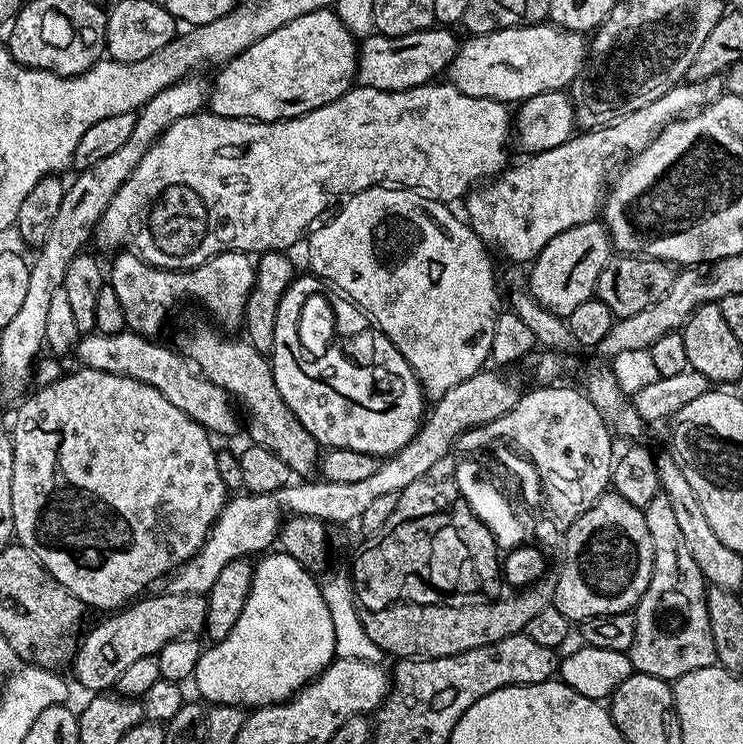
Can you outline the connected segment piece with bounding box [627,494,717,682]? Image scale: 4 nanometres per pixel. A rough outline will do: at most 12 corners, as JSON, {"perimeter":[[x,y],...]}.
{"perimeter":[[668,497],[636,603],[633,669],[674,682],[717,663],[708,588]]}

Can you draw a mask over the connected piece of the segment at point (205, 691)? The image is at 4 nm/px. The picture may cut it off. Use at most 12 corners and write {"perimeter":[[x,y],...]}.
{"perimeter":[[261,555],[201,701],[291,700],[337,659],[315,575]]}

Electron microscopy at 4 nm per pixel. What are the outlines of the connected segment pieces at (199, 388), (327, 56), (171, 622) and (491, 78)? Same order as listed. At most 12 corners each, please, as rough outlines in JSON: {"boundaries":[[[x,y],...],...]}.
{"boundaries":[[[131,330],[81,335],[85,368],[154,386],[213,437],[238,408],[193,360]],[[323,8],[210,84],[210,111],[293,120],[346,94],[358,40]],[[165,590],[83,633],[77,682],[107,693],[138,658],[203,633],[204,596]],[[551,22],[469,35],[462,94],[519,105],[567,89],[586,40]]]}

